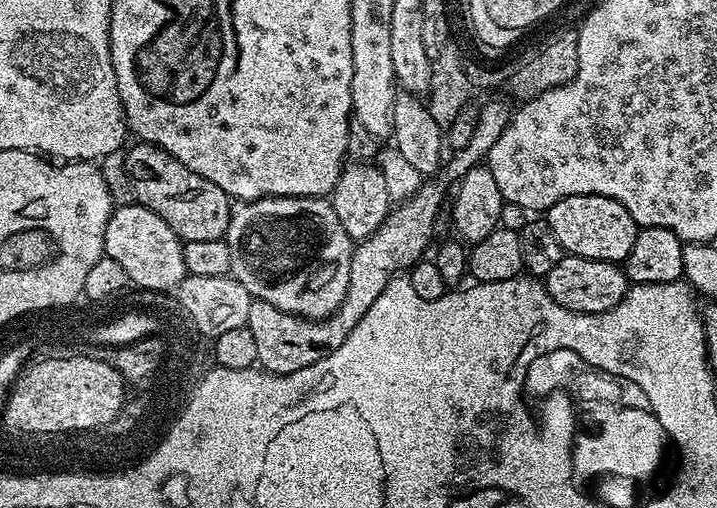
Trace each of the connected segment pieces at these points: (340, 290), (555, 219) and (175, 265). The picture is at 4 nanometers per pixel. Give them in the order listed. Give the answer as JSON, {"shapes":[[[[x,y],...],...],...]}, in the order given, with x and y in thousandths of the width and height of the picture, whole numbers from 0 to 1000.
{"shapes":[[[[367,386],[325,400],[315,467],[321,484],[321,541],[351,581],[428,630],[452,630],[477,602],[488,563],[488,516],[494,474],[483,461],[462,392],[449,386]]],[[[806,382],[773,398],[773,406],[764,409],[762,431],[791,502],[824,512],[870,514],[879,500],[879,484],[884,484],[890,455],[884,429],[879,429],[879,413],[873,413],[868,398],[828,382]]],[[[188,398],[158,407],[156,425],[148,437],[145,502],[159,508],[159,516],[165,516],[170,531],[176,531],[185,561],[191,559],[192,565],[212,575],[211,579],[234,579],[250,569],[251,557],[262,541],[257,514],[257,484],[251,467],[243,461],[243,453],[237,453],[237,445],[232,445],[226,429],[220,429],[220,421],[215,421],[215,413]]]]}

